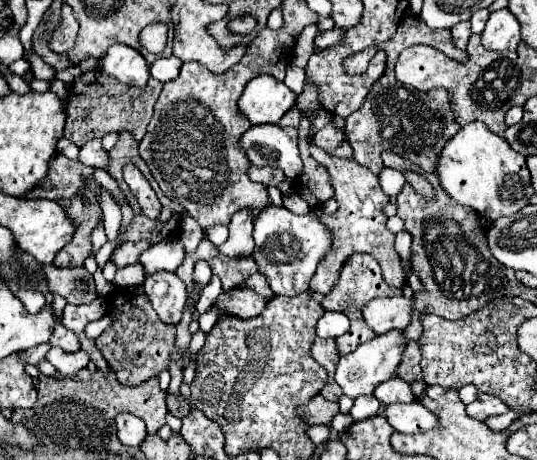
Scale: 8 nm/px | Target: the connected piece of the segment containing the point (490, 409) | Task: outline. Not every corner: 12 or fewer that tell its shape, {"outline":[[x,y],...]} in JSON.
{"outline":[[480,394],[466,406],[470,418],[508,412],[508,406],[492,394]]}

